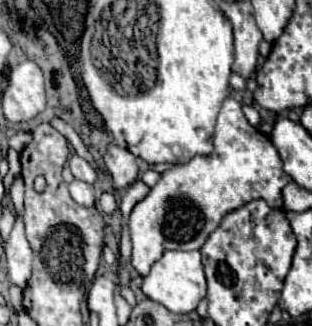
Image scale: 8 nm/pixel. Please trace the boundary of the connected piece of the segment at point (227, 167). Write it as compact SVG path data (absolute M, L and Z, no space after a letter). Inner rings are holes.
M226 98L214 134L214 152L210 156L196 156L188 164L172 166L162 172L156 186L140 200L130 218L132 266L140 276L150 272L150 266L164 250L198 250L220 226L220 220L230 210L244 206L250 200L262 198L274 208L282 208L282 188L292 182L282 170L282 160L266 134L254 128L240 110L240 102Z

